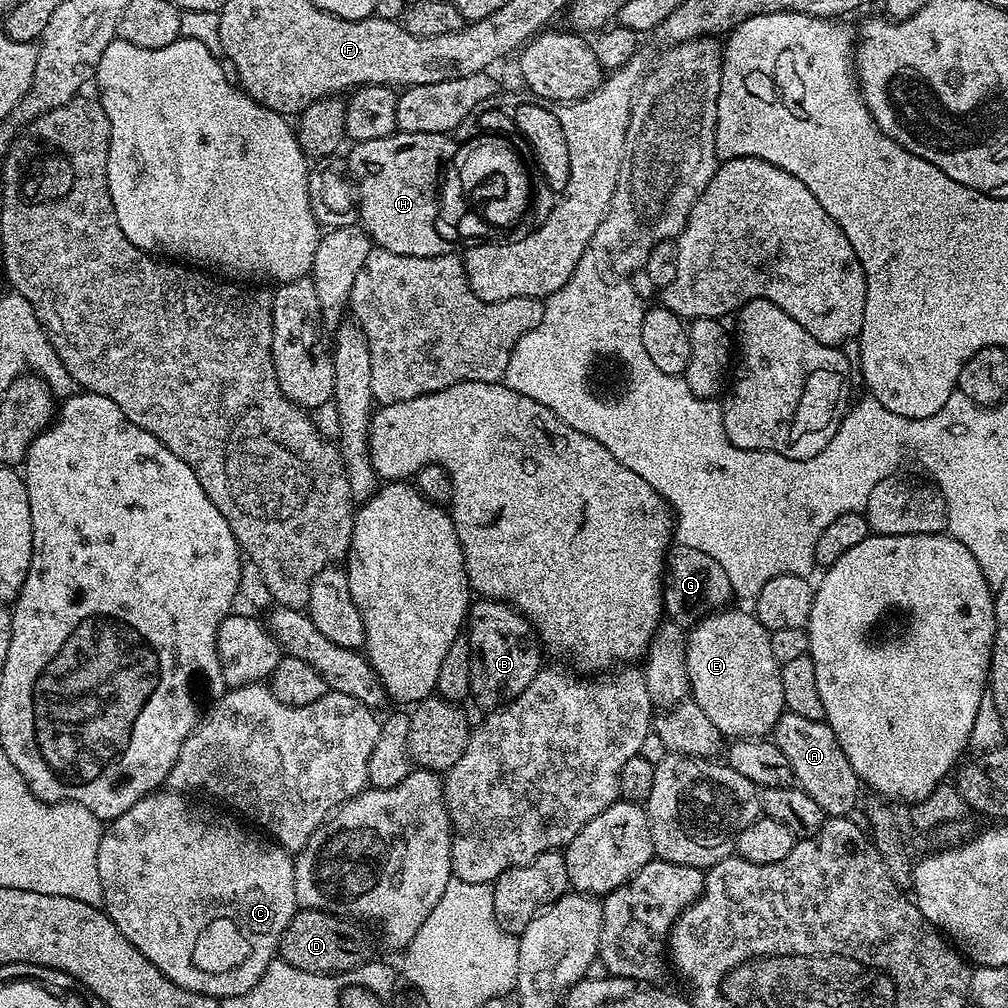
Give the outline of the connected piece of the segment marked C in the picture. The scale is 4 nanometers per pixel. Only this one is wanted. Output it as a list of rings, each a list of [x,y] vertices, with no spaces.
[[[157,790],[144,796],[130,810],[126,810],[121,816],[111,821],[105,827],[104,837],[100,839],[98,846],[98,879],[102,881],[102,905],[108,917],[122,930],[122,934],[138,951],[148,959],[170,982],[190,990],[198,996],[209,998],[223,998],[226,996],[241,996],[250,991],[262,978],[273,960],[277,959],[280,939],[286,930],[286,926],[294,918],[298,911],[296,891],[294,890],[294,870],[296,861],[293,853],[286,851],[283,846],[277,844],[271,838],[265,838],[255,831],[247,832],[243,823],[235,824],[232,820],[212,820],[208,812],[203,812],[196,804],[191,804],[185,793],[175,790]]]

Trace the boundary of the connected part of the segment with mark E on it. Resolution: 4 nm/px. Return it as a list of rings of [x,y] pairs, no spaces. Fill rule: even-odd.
[[[725,607],[717,612],[710,612],[701,620],[691,625],[690,631],[687,633],[686,639],[688,645],[684,651],[684,661],[686,662],[686,670],[688,671],[688,690],[690,698],[698,706],[702,706],[702,711],[706,714],[706,718],[710,718],[710,722],[714,722],[714,726],[718,726],[721,737],[724,738],[764,738],[775,728],[778,718],[786,710],[784,707],[784,699],[782,698],[782,678],[780,677],[780,664],[774,658],[774,654],[770,651],[770,633],[768,629],[762,626],[762,622],[751,611],[743,612],[740,608]]]

